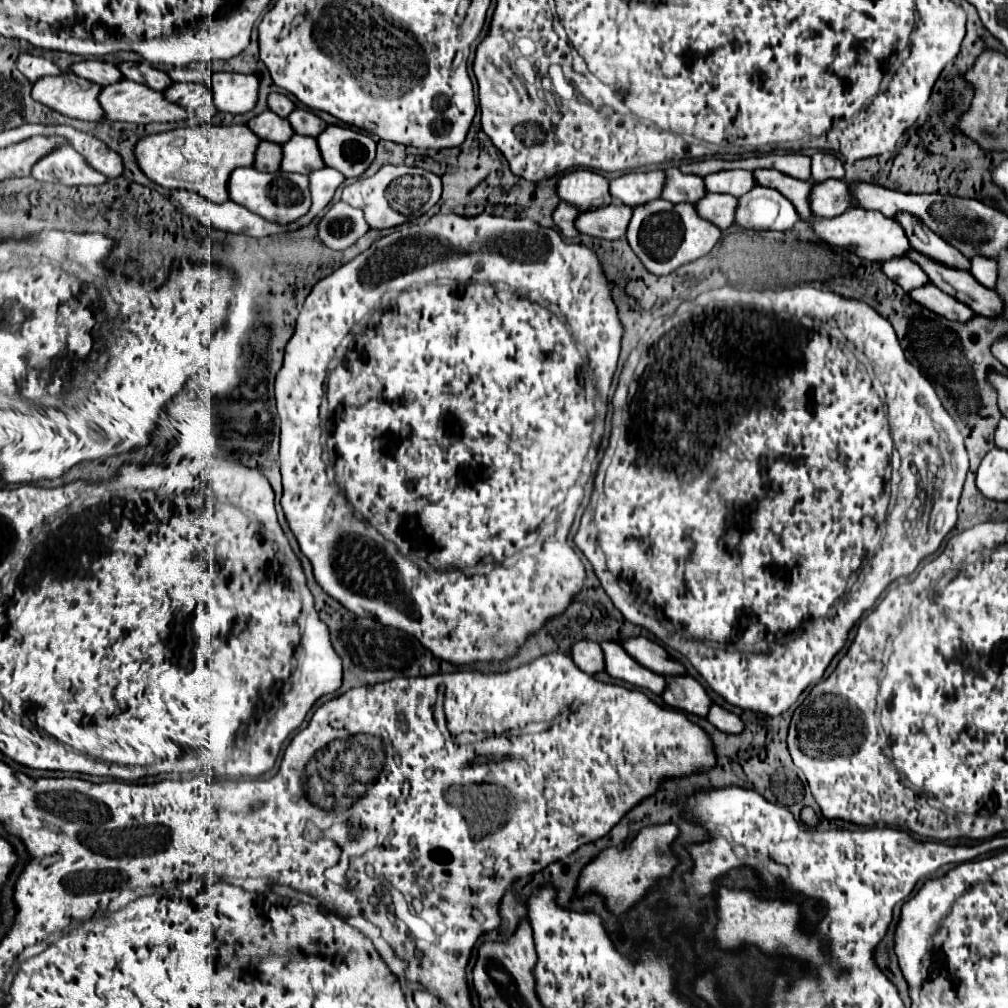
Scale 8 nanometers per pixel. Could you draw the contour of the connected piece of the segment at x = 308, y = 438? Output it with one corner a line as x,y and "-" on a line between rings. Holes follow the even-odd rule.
435,214
435,216
433,216
433,218
431,218
431,220
427,220
427,222
425,222
425,224
413,224
413,226
407,226
407,228
403,228
403,230
397,230
397,232
393,232
393,234
387,234
387,236
383,236
383,238
379,238
379,240
377,240
377,242
373,242
373,244
371,244
371,246
369,246
369,248
367,248
367,250
365,250
365,252
363,252
363,254
359,254
359,256
357,256
357,258
353,258
353,260
351,260
351,262
347,262
347,264
343,264
343,266
341,266
341,268
339,268
339,270
335,270
335,272
333,272
333,274
331,274
331,276
327,276
327,278
323,278
323,280
319,280
319,282
317,282
317,284
315,284
315,286
313,286
313,292
311,292
311,294
309,294
309,296
307,296
307,300
305,300
305,302
303,302
303,308
301,308
301,312
299,312
299,320
297,320
297,326
295,326
295,334
293,334
293,336
291,336
291,340
289,340
289,342
287,342
287,346
285,346
285,362
283,362
283,368
281,368
281,370
279,370
279,372
277,372
277,380
275,380
275,398
277,398
277,412
279,412
279,418
281,418
281,434
279,434
279,462
281,462
281,476
283,476
283,496
281,496
281,506
283,506
283,512
285,512
285,518
287,518
287,522
289,522
289,528
291,528
291,532
293,532
293,534
295,534
295,538
297,538
297,542
299,542
299,546
301,546
301,552
303,552
303,554
305,554
305,556
307,556
307,558
309,558
309,560
311,560
311,564
313,564
313,574
315,574
315,580
317,580
317,584
319,584
319,586
321,586
321,588
323,588
323,590
325,590
325,592
327,592
327,594
329,594
329,596
331,596
331,598
335,598
335,600
337,600
337,602
339,602
339,604
343,604
343,606
345,606
345,608
347,608
347,610
349,610
349,612
353,612
353,614
357,614
357,616
375,616
375,618
377,618
377,620
379,620
379,622
381,622
381,624
383,624
383,626
393,626
393,628
397,628
397,630
405,630
405,632
407,632
407,634
413,634
413,636
415,636
415,638
417,638
417,640
419,640
419,642
421,642
421,644
423,644
423,646
425,646
425,648
427,648
427,650
429,650
429,652
431,652
431,654
433,654
433,656
435,656
435,658
441,658
441,660
447,660
447,662
451,662
451,664
461,664
461,666
463,666
463,664
473,664
473,662
503,662
503,660
507,660
507,658
513,658
513,656
517,656
517,652
519,652
519,648
521,648
521,646
523,646
523,644
525,644
525,638
527,638
527,636
529,636
529,634
535,634
535,632
537,632
537,630
541,630
541,628
543,628
543,626
545,626
545,622
549,622
549,620
551,620
551,618
555,618
555,616
561,616
561,614
563,614
563,612
565,612
565,610
567,610
567,608
569,608
569,604
571,604
571,602
573,602
573,598
575,598
575,596
577,596
577,594
579,594
579,592
581,592
581,590
583,590
583,586
585,586
585,568
583,568
583,562
582,562
582,561
584,561
584,560
581,560
581,559
582,559
582,557
583,557
583,556
581,556
581,555
582,555
582,554
581,554
581,552
576,552
576,551
575,551
575,550
573,550
573,548
571,548
571,546
569,546
569,544
567,544
567,537
568,537
568,534
569,534
569,531
570,531
570,528
571,528
571,526
572,526
572,524
573,524
573,522
574,522
574,518
575,518
575,514
576,514
576,511
577,511
577,509
578,509
578,508
579,508
579,506
580,506
580,504
581,504
581,502
582,502
582,499
583,499
583,497
584,497
584,488
585,488
585,484
586,484
586,483
587,483
587,481
588,481
588,480
589,480
589,478
590,478
590,477
591,477
591,476
592,476
592,475
593,475
593,471
592,471
592,462
594,462
594,461
595,461
595,459
596,459
596,457
597,457
597,452
598,452
598,446
599,446
599,445
598,445
598,444
600,444
600,442
601,442
601,440
602,440
602,437
603,437
603,435
604,435
604,428
605,428
605,416
606,416
606,414
607,414
607,410
608,410
608,399
607,399
607,397
608,397
608,392
607,392
607,390
609,390
609,389
610,389
610,386
611,386
611,382
612,382
612,380
613,380
613,378
612,378
612,377
611,377
611,376
613,376
613,375
614,375
614,373
615,373
615,370
616,370
616,368
617,368
617,356
619,356
619,350
621,350
621,334
623,334
623,324
621,324
621,320
619,320
619,314
617,314
617,306
615,306
615,302
613,302
613,298
609,298
609,284
607,284
607,278
605,278
605,274
601,274
601,264
599,264
599,258
597,258
597,254
595,254
595,252
593,252
593,250
589,250
589,248
587,248
587,246
581,246
581,244
567,244
567,242
563,242
563,238
561,238
561,234
559,234
559,232
557,232
557,230
553,230
553,228
543,228
543,226
539,226
539,224
537,224
537,222
533,222
533,220
527,220
527,218
505,218
505,216
491,216
491,214
479,214
479,216
473,216
473,218
467,218
467,216
459,216
459,214
-
387,290
395,290
395,292
401,292
401,294
399,294
399,296
397,296
397,298
395,298
395,300
393,300
393,302
389,302
389,306
383,306
383,302
381,302
381,296
383,296
383,292
387,292
-
533,290
535,290
535,292
537,292
537,294
539,294
539,296
541,296
541,302
533,302
533,300
529,300
529,298
527,298
527,296
529,296
529,292
533,292
-
363,324
364,324
364,325
366,325
366,326
363,326
363,327
361,327
361,328
360,328
360,331
361,331
361,336
359,336
359,338
355,338
355,336
356,336
356,335
355,335
355,334
354,334
354,333
353,333
353,331
354,331
354,329
355,329
355,328
356,328
356,327
357,327
357,326
358,326
358,325
363,325
-
325,413
327,413
327,414
329,414
329,421
327,421
327,423
326,423
326,425
325,425
325,427
326,427
326,431
327,431
327,448
326,448
326,449
324,449
324,448
323,448
323,447
322,447
322,452
323,452
323,450
327,450
327,451
330,451
330,452
334,452
334,454
328,454
328,453
322,453
322,455
321,455
321,445
322,445
322,444
321,444
321,440
319,440
319,438
321,438
321,419
322,419
322,420
323,420
323,417
324,417
324,414
325,414
-
327,464
329,464
329,468
330,468
330,470
331,470
331,468
332,468
332,469
333,469
333,471
334,471
334,472
335,472
335,479
334,479
334,480
331,480
331,481
330,481
330,482
327,482
327,474
325,474
325,466
327,466
-
351,506
353,506
353,508
355,508
355,512
359,512
359,514
361,514
361,516
363,516
363,520
359,520
359,518
355,518
355,514
353,514
353,508
351,508
-
363,522
365,522
365,524
369,524
369,526
371,526
371,528
375,528
375,530
379,530
379,536
381,536
381,538
383,538
383,540
389,540
389,542
393,542
393,544
395,544
395,546
383,546
383,544
379,544
379,542
381,542
381,540
373,540
373,538
371,538
371,536
373,536
373,530
371,530
371,532
367,532
367,528
363,528
-
527,546
529,546
529,558
519,558
519,560
517,560
517,564
513,564
513,566
509,566
509,568
505,568
505,566
501,566
501,564
503,564
503,560
505,560
505,556
511,556
511,554
519,554
519,552
521,552
521,550
523,550
523,548
527,548
-
411,554
417,554
417,558
421,558
421,560
425,560
425,562
427,562
427,564
429,564
429,566
431,566
431,568
433,568
433,570
437,570
437,572
441,572
441,574
439,574
439,576
437,576
437,578
431,578
431,572
427,572
427,570
425,570
425,568
421,568
421,566
419,566
419,564
415,564
415,562
413,562
413,560
411,560
-
481,562
483,562
483,564
493,564
493,566
495,566
495,568
493,568
493,570
491,570
491,572
489,572
489,574
487,574
487,576
467,576
467,574
465,574
465,572
463,572
463,568
473,568
473,566
477,566
477,564
481,564

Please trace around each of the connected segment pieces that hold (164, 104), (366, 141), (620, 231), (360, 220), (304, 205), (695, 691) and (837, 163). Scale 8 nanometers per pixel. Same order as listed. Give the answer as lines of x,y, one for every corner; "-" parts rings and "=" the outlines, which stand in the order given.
121,80
117,84
105,86
99,94
99,102
105,110
105,118
109,120
121,120
121,122
133,122
133,124
151,124
151,122
179,122
187,120
191,116
189,110
181,108
179,104
169,102
163,98
163,92
151,90
145,84
137,84
133,80
=
327,126
317,136
317,142
325,164
345,174
345,178
363,176
375,160
373,138
351,128
=
609,204
605,208
583,212
577,218
577,228
581,234
605,238
605,240
617,240
617,238
625,236
629,218
631,218
629,206
=
337,202
319,222
319,238
325,246
333,250
345,250
355,244
363,234
367,234
369,224
363,210
349,206
347,202
=
237,168
233,170
229,178
229,196
233,202
245,206
247,210
259,214
261,218
277,224
291,224
305,216
311,206
311,194
309,194
309,178
303,174
285,174
283,172
259,172
255,168
=
667,676
667,690
663,692
663,700
671,708
677,708
701,718
709,714
709,706
713,704
705,688
691,676
=
817,152
813,156
813,174
811,174
811,178
815,182
823,182
823,180
829,180
829,178
843,180
843,176
845,176
845,168
843,168
841,160
835,154

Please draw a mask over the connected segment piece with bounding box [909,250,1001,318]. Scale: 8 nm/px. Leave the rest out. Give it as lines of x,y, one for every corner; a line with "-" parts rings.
909,250
909,258
925,270
941,292
965,302
973,312
985,318
997,318
1001,314
1001,298
997,298
997,292
981,286
969,272
937,264
915,250

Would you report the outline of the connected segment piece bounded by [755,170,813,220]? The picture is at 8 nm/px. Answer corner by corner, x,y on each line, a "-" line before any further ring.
755,170
755,180
761,186
779,190
795,206
801,220
813,216
813,212
809,212
809,190
813,186
811,182
791,178
787,174
781,174
779,170

